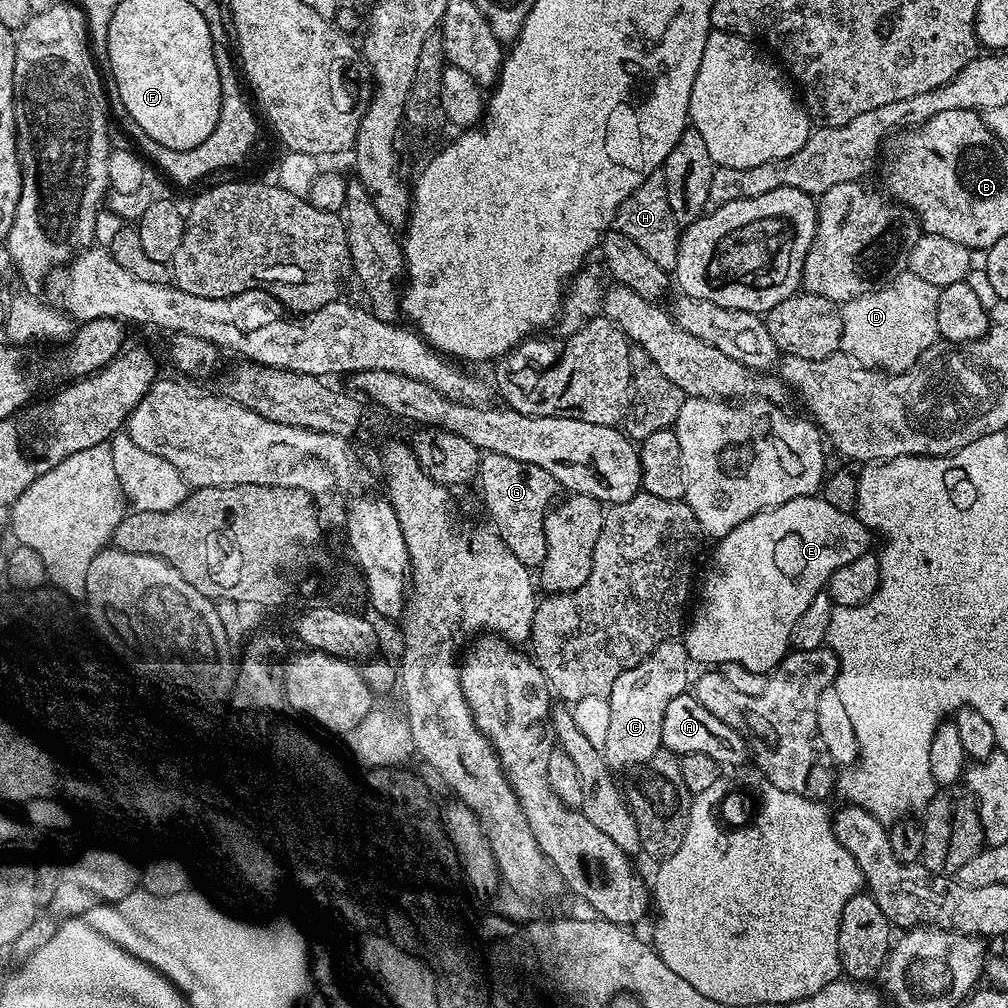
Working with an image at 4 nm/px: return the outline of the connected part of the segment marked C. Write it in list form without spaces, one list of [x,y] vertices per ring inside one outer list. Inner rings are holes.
[[[669,638],[657,646],[652,655],[647,656],[642,662],[638,662],[633,668],[627,668],[614,682],[610,693],[612,701],[612,714],[610,716],[610,738],[606,745],[606,756],[613,760],[620,768],[628,768],[631,764],[647,765],[648,761],[657,759],[662,748],[662,720],[666,714],[666,708],[674,698],[685,695],[686,688],[680,685],[680,660],[672,656],[676,651],[681,651],[682,644],[679,639]]]

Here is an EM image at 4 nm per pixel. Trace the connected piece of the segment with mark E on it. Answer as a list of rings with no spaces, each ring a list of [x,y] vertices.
[[[820,494],[799,496],[782,506],[767,508],[750,518],[746,518],[746,522],[734,526],[734,530],[730,530],[730,534],[719,537],[717,544],[720,545],[717,546],[716,553],[712,556],[712,569],[709,570],[708,577],[704,580],[704,593],[700,596],[700,605],[697,606],[696,613],[694,613],[695,608],[691,613],[690,623],[687,625],[687,628],[689,627],[688,637],[683,637],[682,640],[686,652],[688,648],[689,658],[704,664],[700,666],[741,664],[746,666],[748,670],[765,674],[771,673],[779,665],[780,661],[788,655],[792,643],[792,631],[798,622],[798,618],[802,618],[802,614],[805,613],[806,606],[810,606],[810,602],[814,602],[814,598],[819,592],[825,591],[828,579],[834,574],[834,570],[838,570],[838,566],[842,566],[846,562],[852,562],[854,558],[863,556],[869,551],[868,539],[870,539],[868,528],[860,520],[856,519],[852,512],[838,510],[837,506],[830,505],[829,502],[824,500],[823,495]]]

